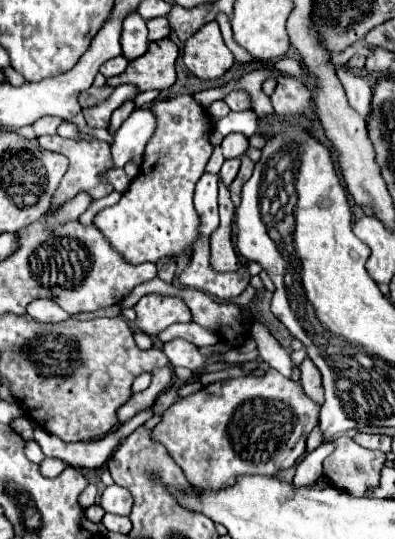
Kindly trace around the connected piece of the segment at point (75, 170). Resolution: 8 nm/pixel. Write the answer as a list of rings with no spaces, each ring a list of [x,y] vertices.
[[[56,134],[56,136],[40,136],[38,142],[40,142],[42,148],[52,150],[52,152],[60,152],[60,154],[64,154],[64,156],[70,160],[70,168],[68,168],[68,172],[64,174],[64,178],[62,178],[62,182],[60,182],[60,186],[58,186],[54,198],[52,198],[52,206],[58,206],[60,202],[64,202],[64,200],[76,196],[76,194],[82,192],[82,190],[86,190],[94,200],[96,200],[96,198],[102,198],[102,196],[108,196],[108,194],[114,190],[110,184],[106,184],[106,182],[102,182],[102,180],[98,178],[100,172],[112,168],[110,144],[100,142],[100,140],[92,140],[92,142],[82,140],[82,142],[76,142],[76,140],[60,138],[58,134]]]

